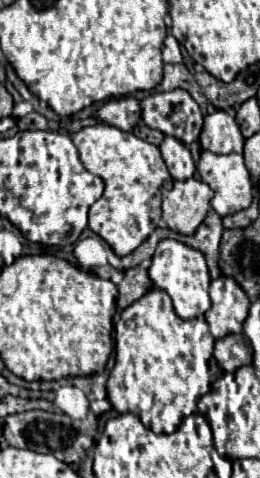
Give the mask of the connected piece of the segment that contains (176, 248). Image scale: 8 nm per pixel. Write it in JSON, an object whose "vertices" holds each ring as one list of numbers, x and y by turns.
{"vertices":[[173,238,161,240,157,244,153,264,149,268,149,276,155,282,155,286,163,288,171,296,179,318,185,318,185,320,201,318,211,308,211,298,209,298,211,278,209,278,209,270,207,270,203,252,199,252,179,240,173,240]]}

